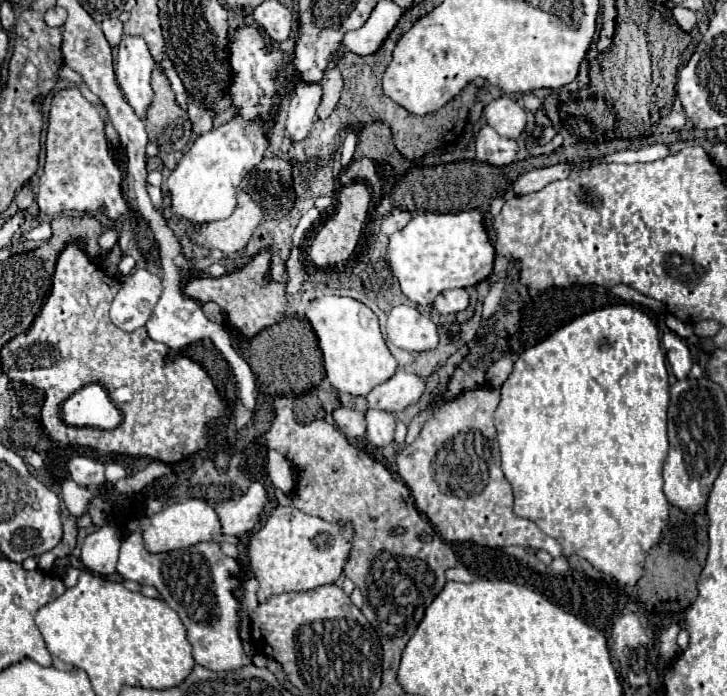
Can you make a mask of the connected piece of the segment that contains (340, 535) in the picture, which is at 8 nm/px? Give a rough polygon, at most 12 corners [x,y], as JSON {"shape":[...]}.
{"shape":[[275,516],[251,534],[259,602],[335,584],[351,530]]}

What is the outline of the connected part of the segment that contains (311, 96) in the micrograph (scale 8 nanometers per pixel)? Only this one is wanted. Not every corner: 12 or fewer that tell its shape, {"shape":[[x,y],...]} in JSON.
{"shape":[[297,82],[285,132],[303,140],[321,104],[321,82]]}

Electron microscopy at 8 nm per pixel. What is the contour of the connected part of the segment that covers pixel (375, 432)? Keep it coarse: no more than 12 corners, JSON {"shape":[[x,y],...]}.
{"shape":[[365,412],[367,440],[383,448],[395,438],[391,412]]}

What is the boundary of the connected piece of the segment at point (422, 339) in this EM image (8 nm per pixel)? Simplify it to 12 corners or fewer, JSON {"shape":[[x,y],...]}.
{"shape":[[395,306],[385,330],[409,352],[433,350],[437,326],[415,306]]}

